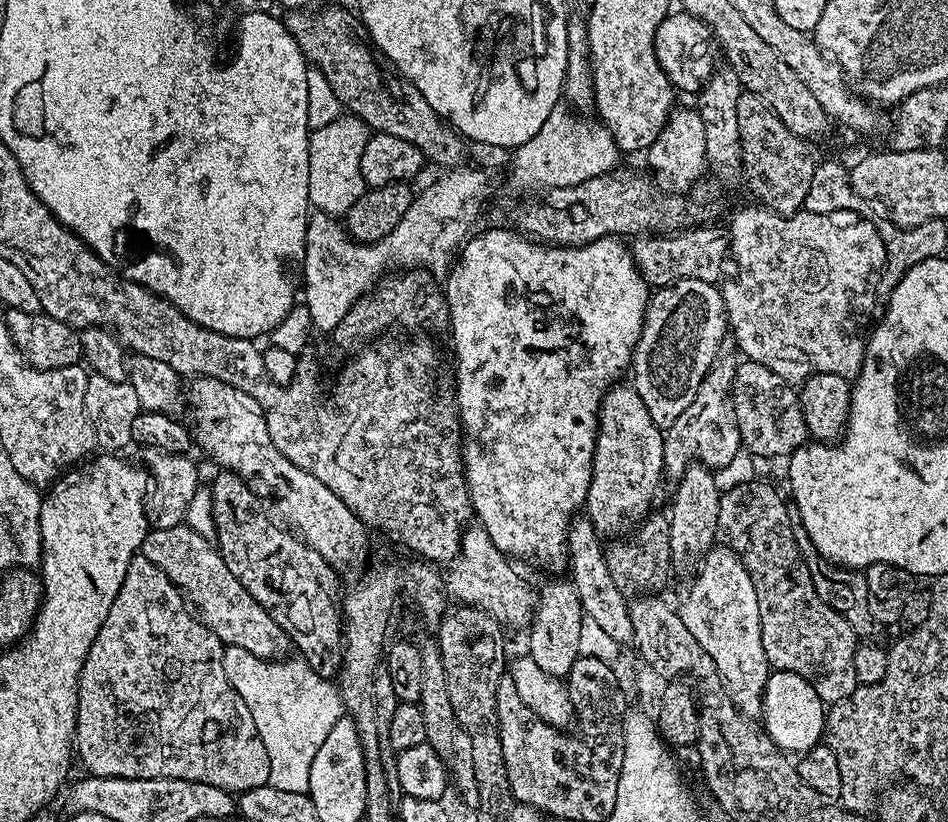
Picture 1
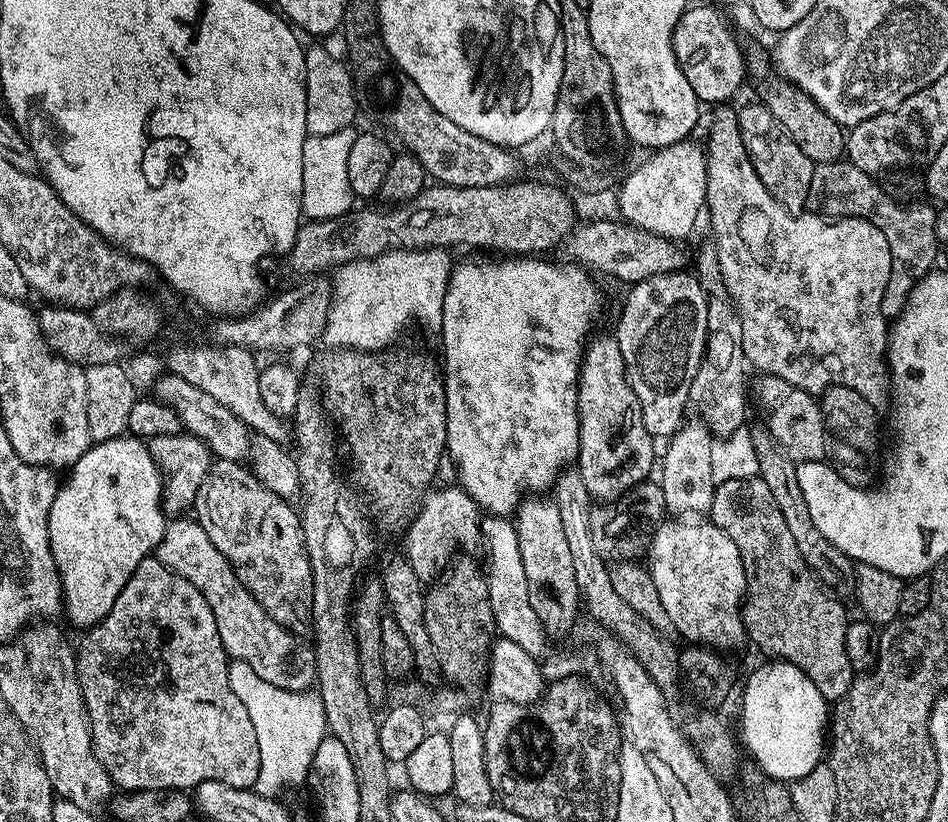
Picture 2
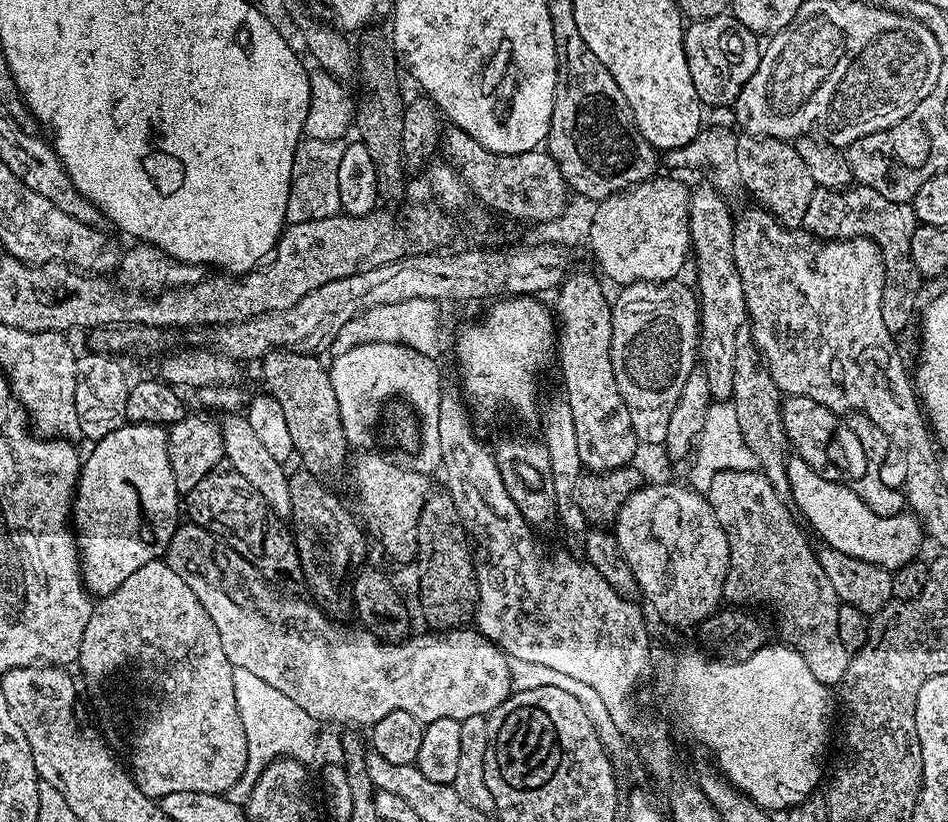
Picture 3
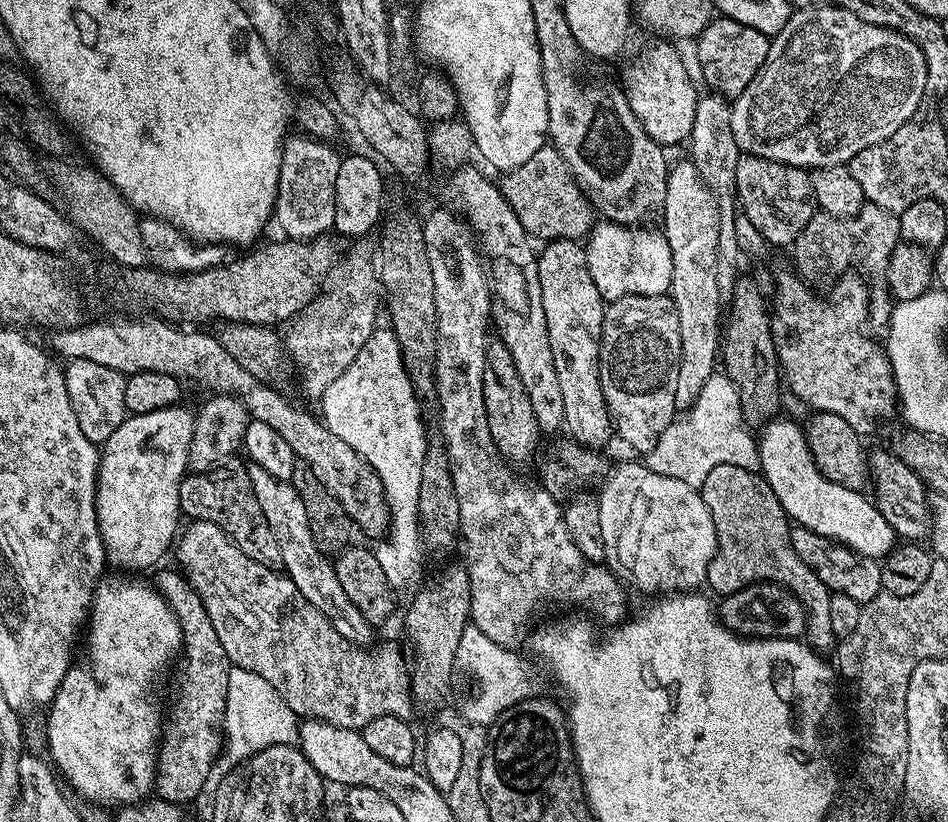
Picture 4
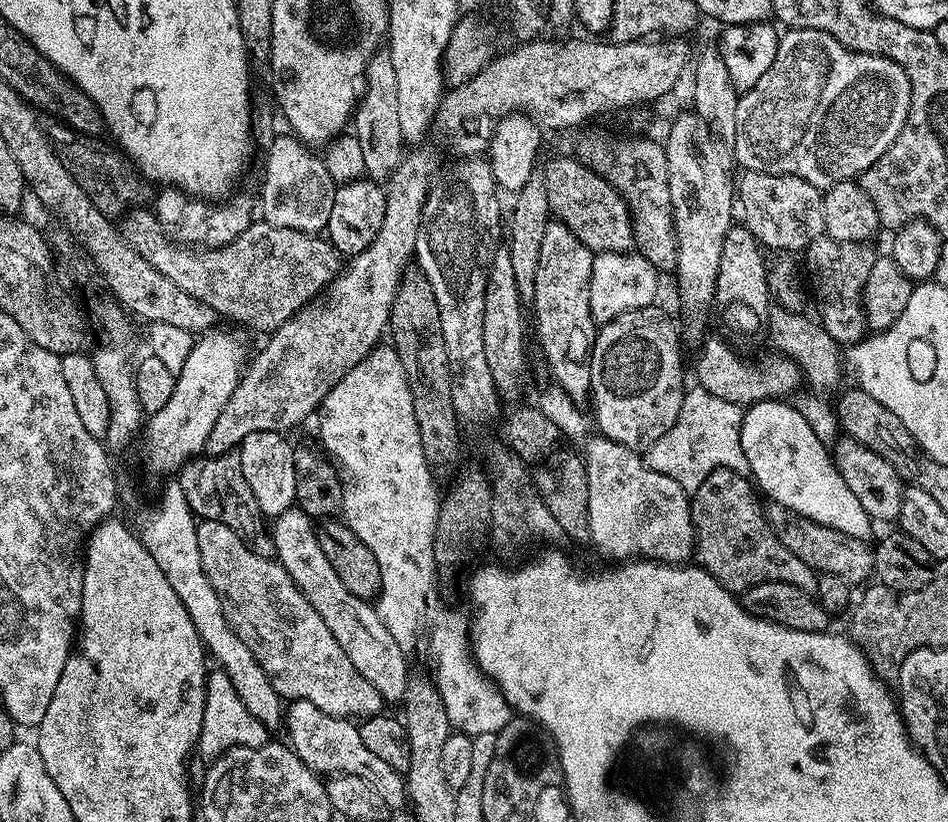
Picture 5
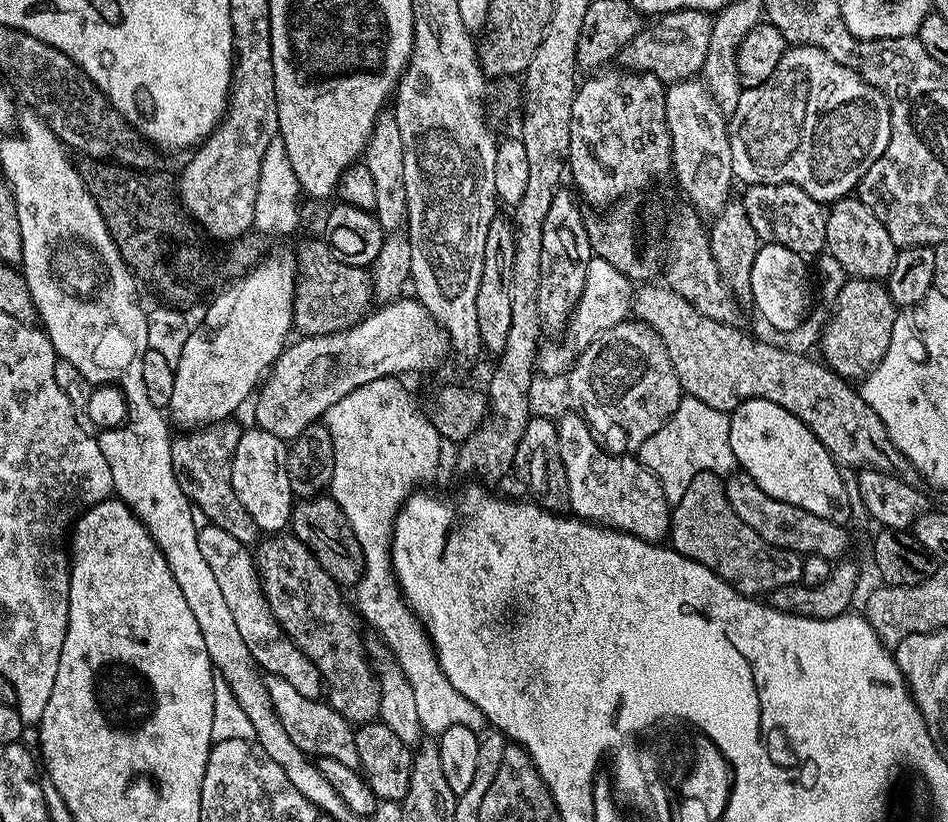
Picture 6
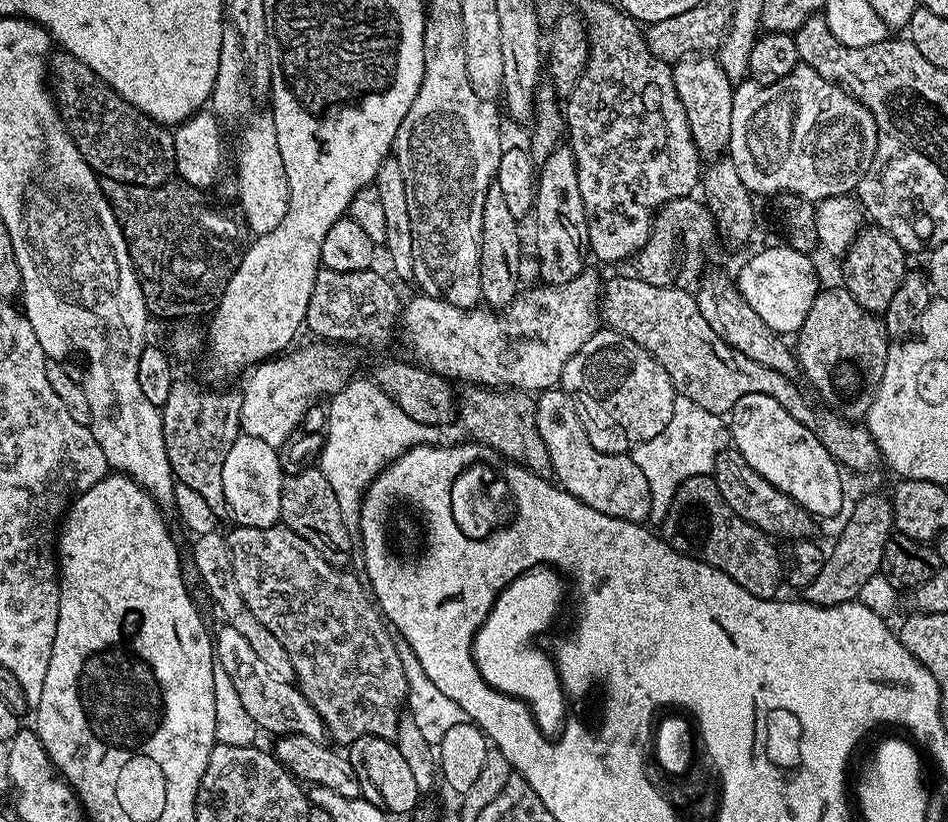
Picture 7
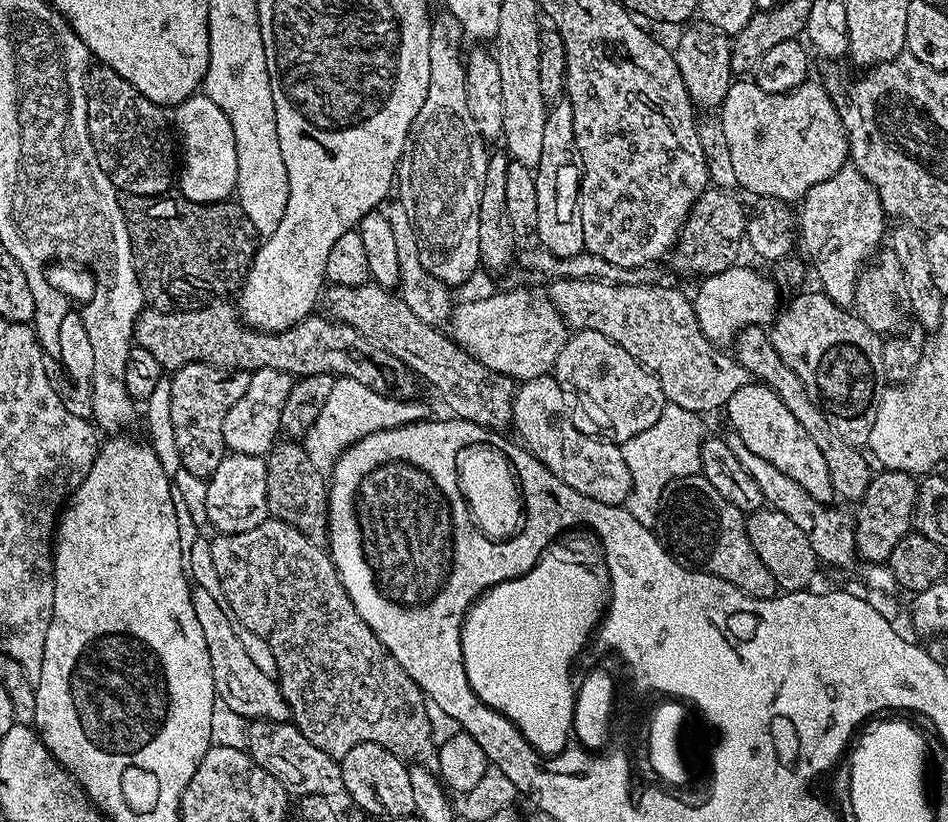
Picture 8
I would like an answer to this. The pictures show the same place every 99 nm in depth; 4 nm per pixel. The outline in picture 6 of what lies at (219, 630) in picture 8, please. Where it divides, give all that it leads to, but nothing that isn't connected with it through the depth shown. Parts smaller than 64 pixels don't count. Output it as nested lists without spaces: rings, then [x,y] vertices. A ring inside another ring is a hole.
[[[268,676],[266,681],[270,702],[277,712],[278,722],[282,722],[283,729],[289,734],[295,746],[300,747],[312,758],[334,758],[334,762],[342,762],[342,766],[351,768],[359,765],[356,733],[353,725],[342,718],[342,714],[334,711],[323,699],[311,700],[298,694],[298,690],[294,690],[294,686],[290,686],[290,682],[282,678]]]

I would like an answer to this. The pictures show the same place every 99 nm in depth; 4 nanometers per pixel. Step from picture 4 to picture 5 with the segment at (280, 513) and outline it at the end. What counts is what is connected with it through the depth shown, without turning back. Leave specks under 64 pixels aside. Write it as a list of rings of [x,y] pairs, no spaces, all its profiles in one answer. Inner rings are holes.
[[[293,506],[271,521],[270,531],[276,547],[275,559],[290,574],[292,581],[299,586],[305,598],[314,606],[326,628],[333,634],[335,641],[342,646],[354,668],[376,690],[382,694],[385,703],[401,703],[408,690],[410,671],[408,660],[401,646],[403,644],[382,624],[375,607],[364,599],[358,598],[342,583],[330,565],[330,558],[322,554],[318,546],[317,525],[300,507]]]

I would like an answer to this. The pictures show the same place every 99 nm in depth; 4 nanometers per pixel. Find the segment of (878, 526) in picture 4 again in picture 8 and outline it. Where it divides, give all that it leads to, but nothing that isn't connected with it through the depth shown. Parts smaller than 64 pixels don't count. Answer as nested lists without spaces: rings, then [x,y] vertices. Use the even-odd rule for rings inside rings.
[[[750,382],[742,386],[734,398],[730,398],[727,412],[728,420],[732,423],[731,431],[736,432],[742,442],[746,442],[746,446],[758,454],[758,458],[766,458],[766,462],[778,466],[782,474],[794,478],[794,482],[798,482],[798,486],[802,486],[810,498],[818,498],[818,502],[823,504],[833,503],[830,470],[826,470],[826,458],[822,458],[822,450],[818,450],[814,438],[802,430],[798,418],[794,418],[794,414],[782,406],[782,398],[778,398],[778,394],[771,392],[765,384]]]

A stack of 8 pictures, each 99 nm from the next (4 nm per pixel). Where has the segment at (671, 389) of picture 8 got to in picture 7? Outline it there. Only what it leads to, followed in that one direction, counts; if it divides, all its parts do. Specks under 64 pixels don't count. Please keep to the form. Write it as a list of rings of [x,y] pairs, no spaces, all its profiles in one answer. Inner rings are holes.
[[[629,276],[605,281],[601,291],[601,319],[611,331],[622,333],[646,349],[664,367],[666,374],[670,374],[670,382],[679,395],[690,398],[690,402],[698,402],[702,410],[728,414],[738,398],[746,398],[746,394],[766,394],[798,418],[798,422],[812,429],[822,446],[826,446],[837,464],[845,469],[868,472],[872,464],[881,463],[878,446],[863,423],[845,420],[831,410],[815,412],[804,401],[793,377],[778,374],[778,370],[770,370],[770,366],[762,366],[722,342],[722,338],[710,330],[710,322],[702,318],[691,291],[651,286],[637,276]]]

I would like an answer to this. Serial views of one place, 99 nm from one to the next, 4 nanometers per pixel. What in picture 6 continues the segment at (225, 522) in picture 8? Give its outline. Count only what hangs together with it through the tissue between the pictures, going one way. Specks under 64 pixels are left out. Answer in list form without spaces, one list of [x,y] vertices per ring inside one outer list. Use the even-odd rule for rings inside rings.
[[[255,426],[249,428],[241,433],[238,446],[235,447],[235,458],[231,462],[231,485],[243,508],[254,518],[260,530],[276,534],[291,523],[296,504],[291,479],[288,478],[288,446],[269,431]]]

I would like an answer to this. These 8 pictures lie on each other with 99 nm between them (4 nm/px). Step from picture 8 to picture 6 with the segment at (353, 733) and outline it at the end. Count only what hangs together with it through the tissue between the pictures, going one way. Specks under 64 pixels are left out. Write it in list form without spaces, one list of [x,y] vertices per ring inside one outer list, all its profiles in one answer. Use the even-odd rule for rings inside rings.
[[[291,534],[266,540],[257,545],[254,559],[274,618],[319,670],[326,685],[326,703],[353,726],[373,723],[379,717],[380,684],[366,641],[360,637],[362,624],[353,605],[344,601],[341,585],[326,574],[301,540]]]

